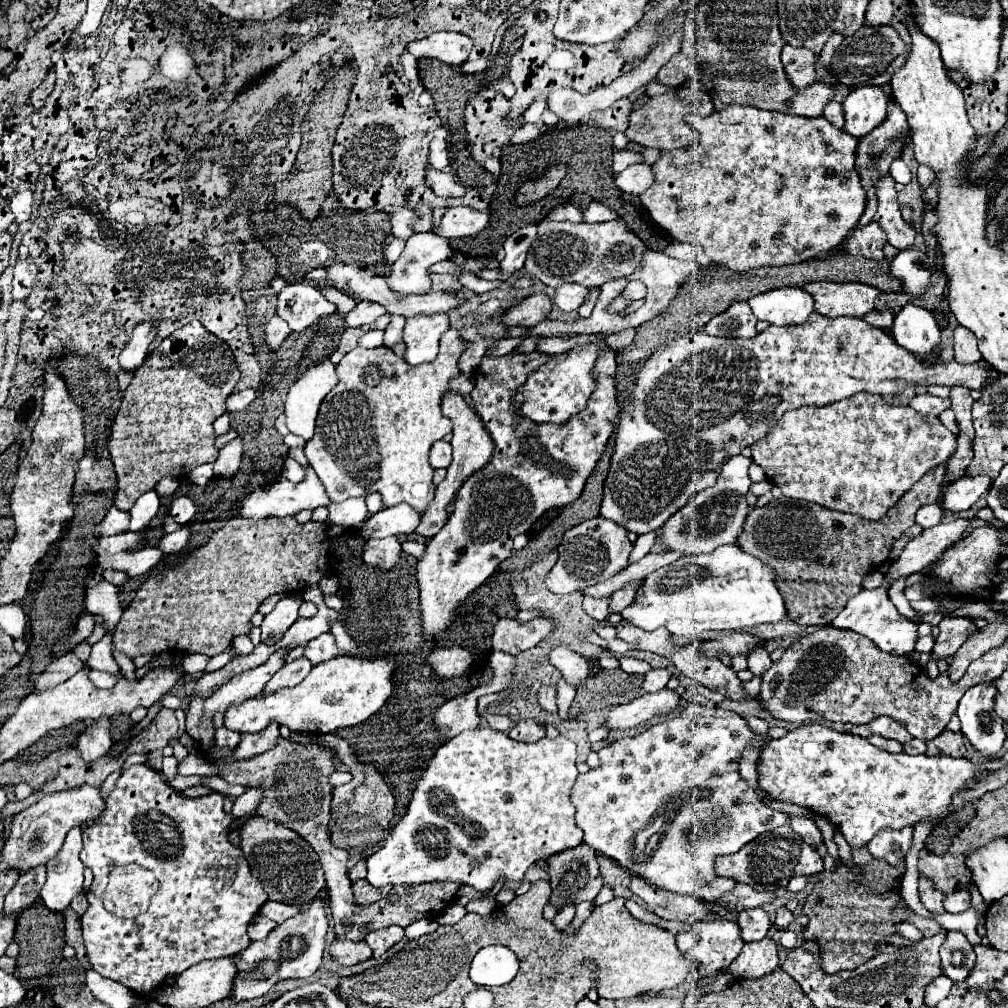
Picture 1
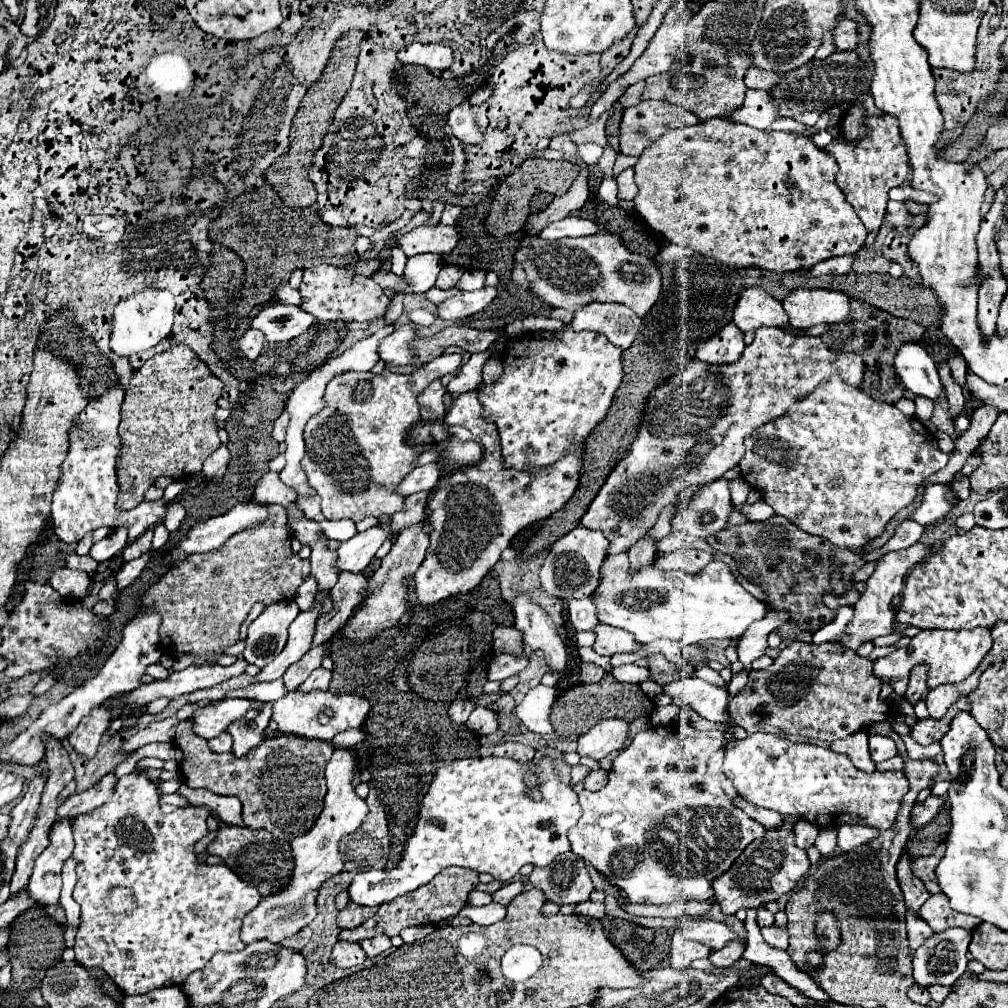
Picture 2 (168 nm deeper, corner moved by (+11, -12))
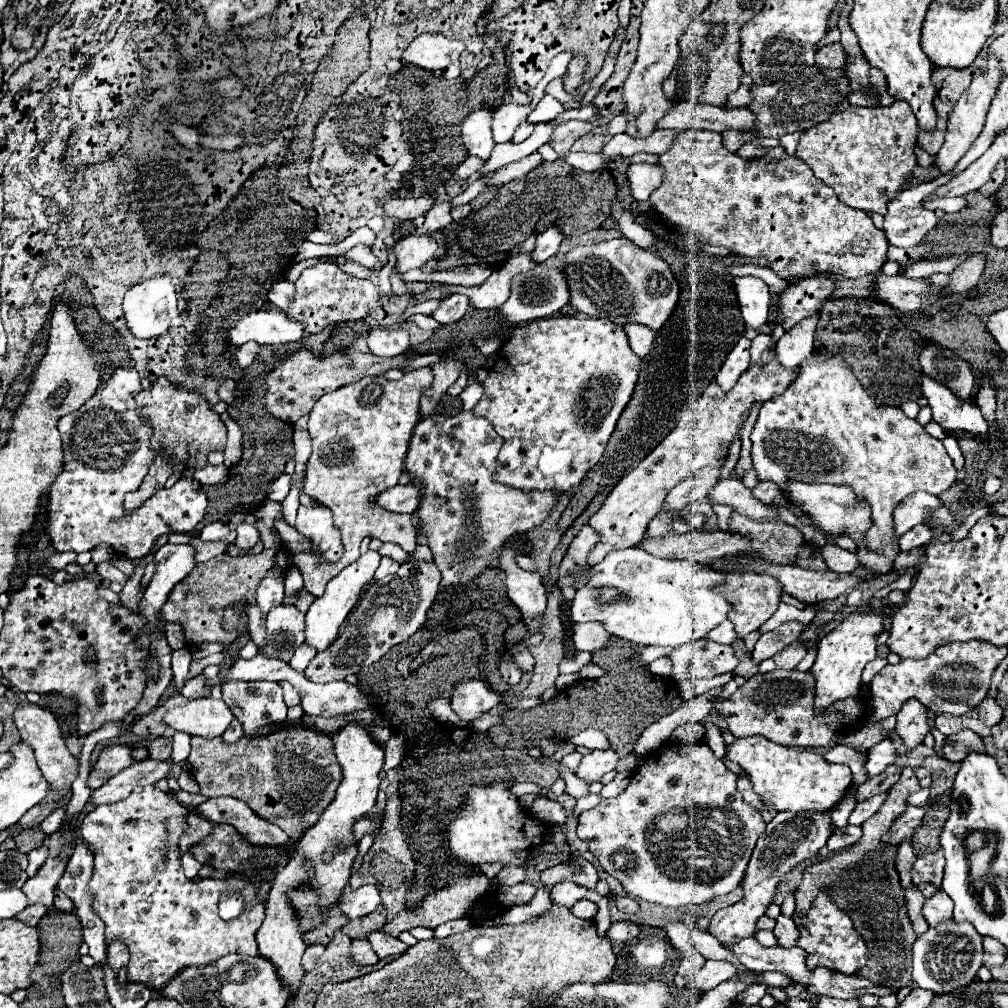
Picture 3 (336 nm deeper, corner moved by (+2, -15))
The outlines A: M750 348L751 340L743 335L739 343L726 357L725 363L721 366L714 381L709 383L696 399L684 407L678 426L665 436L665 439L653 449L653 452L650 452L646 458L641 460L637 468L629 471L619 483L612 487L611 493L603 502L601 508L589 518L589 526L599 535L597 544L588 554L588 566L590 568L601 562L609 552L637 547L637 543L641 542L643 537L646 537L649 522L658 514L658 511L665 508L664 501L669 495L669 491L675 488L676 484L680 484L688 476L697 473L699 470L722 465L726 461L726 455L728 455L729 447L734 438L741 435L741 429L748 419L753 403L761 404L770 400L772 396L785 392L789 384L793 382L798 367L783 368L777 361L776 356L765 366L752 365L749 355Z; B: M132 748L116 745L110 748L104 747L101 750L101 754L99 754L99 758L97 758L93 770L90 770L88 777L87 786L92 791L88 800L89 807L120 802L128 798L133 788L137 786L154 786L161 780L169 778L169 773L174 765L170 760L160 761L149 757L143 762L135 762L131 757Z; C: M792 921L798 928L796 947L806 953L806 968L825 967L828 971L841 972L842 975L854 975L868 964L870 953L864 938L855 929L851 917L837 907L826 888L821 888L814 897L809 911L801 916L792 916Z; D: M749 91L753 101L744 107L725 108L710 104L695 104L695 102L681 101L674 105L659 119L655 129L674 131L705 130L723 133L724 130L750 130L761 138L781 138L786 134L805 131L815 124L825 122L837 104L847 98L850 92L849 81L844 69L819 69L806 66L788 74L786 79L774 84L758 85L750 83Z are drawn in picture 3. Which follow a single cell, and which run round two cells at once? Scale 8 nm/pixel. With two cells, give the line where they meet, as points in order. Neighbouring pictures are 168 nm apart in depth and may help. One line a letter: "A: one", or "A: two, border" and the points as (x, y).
A: two, border (752, 366), (739, 377), (729, 391), (723, 391), (714, 380)
B: two, border (134, 763), (124, 767), (92, 791)
C: one
D: two, border (744, 107), (753, 115), (753, 122), (749, 129)

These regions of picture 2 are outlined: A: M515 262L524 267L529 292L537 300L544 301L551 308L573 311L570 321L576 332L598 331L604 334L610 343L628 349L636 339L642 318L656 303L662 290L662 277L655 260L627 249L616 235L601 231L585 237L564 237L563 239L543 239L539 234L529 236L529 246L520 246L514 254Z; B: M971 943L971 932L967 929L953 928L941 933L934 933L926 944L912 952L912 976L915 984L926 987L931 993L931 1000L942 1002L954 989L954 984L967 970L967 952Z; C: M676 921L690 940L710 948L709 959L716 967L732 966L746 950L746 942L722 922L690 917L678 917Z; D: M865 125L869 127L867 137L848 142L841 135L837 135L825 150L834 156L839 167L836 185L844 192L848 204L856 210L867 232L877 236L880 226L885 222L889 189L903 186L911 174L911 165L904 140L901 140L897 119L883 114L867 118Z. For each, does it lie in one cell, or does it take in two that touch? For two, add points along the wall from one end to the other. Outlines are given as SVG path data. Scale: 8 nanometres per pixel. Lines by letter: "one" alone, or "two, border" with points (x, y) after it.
A: two, border (572, 310), (592, 300), (619, 302), (629, 306), (641, 318)
B: two, border (953, 984), (943, 985), (934, 983), (925, 986)
C: two, border (738, 938), (729, 940), (723, 946), (711, 952)
D: one

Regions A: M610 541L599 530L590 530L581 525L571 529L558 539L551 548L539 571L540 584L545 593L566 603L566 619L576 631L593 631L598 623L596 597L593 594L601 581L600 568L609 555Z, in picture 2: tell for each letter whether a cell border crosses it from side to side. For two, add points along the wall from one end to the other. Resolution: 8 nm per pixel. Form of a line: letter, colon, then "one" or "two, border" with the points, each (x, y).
A: two, border (592, 596), (569, 598), (565, 602)

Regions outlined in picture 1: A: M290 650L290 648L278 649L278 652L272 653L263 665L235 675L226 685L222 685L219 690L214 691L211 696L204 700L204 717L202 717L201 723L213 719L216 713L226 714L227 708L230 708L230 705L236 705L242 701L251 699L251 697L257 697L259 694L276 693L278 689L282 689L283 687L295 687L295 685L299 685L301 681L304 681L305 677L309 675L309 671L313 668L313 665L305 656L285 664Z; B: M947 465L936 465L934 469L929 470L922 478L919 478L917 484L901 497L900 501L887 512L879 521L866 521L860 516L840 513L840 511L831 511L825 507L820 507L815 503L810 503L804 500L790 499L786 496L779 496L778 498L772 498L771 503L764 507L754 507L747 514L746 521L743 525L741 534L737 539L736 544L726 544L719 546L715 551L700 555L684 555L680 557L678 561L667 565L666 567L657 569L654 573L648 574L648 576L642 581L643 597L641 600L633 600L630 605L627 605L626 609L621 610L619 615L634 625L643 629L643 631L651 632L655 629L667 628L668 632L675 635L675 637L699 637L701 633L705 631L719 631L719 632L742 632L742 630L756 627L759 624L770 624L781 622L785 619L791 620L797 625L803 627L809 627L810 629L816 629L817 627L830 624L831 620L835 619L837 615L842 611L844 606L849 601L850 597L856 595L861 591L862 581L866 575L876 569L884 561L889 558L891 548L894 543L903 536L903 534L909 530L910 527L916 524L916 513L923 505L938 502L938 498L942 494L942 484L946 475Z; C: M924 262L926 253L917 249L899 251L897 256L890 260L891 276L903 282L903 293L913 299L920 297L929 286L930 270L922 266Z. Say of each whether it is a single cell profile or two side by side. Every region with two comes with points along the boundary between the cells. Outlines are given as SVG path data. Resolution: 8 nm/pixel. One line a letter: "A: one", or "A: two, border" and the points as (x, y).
A: two, border (286, 664), (267, 681), (262, 693)
B: two, border (737, 543), (740, 548), (760, 559), (774, 572), (777, 589), (786, 609), (786, 618)
C: one

